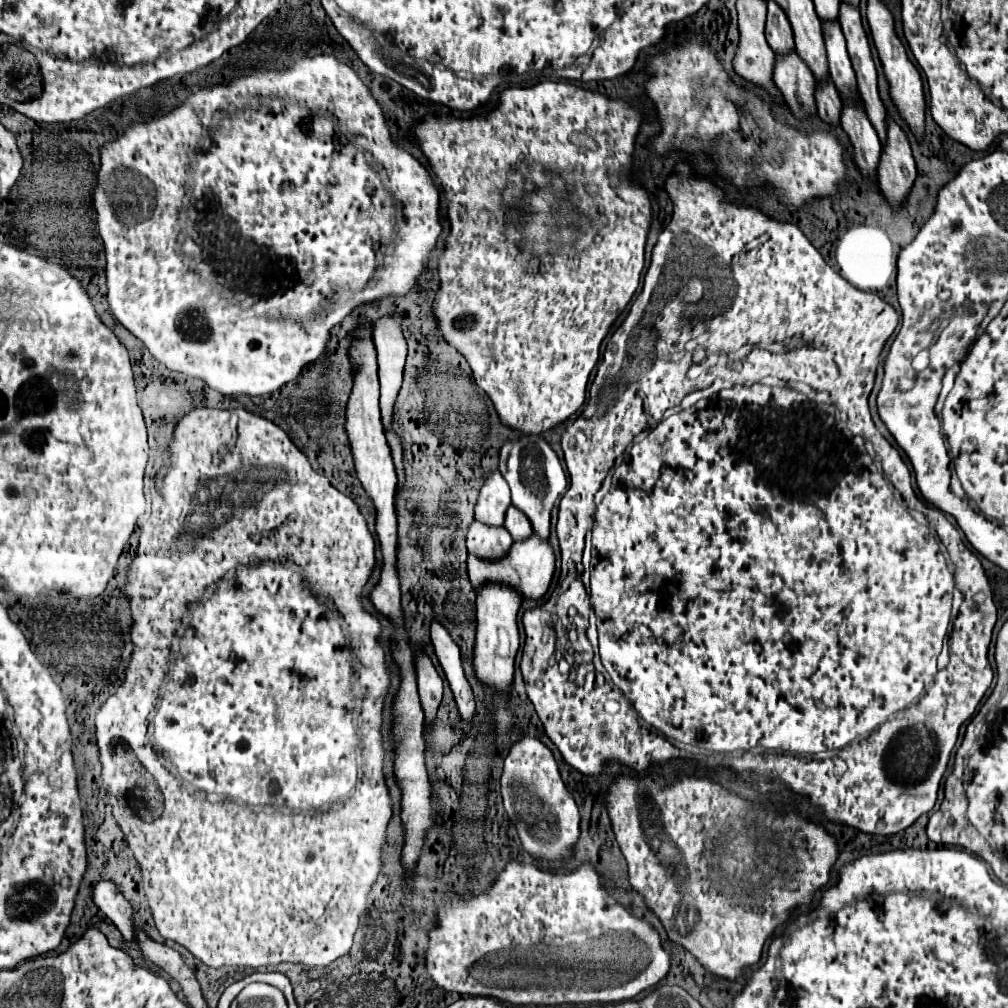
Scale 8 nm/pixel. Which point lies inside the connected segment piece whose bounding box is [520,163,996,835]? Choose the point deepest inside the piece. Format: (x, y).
(741, 639)

